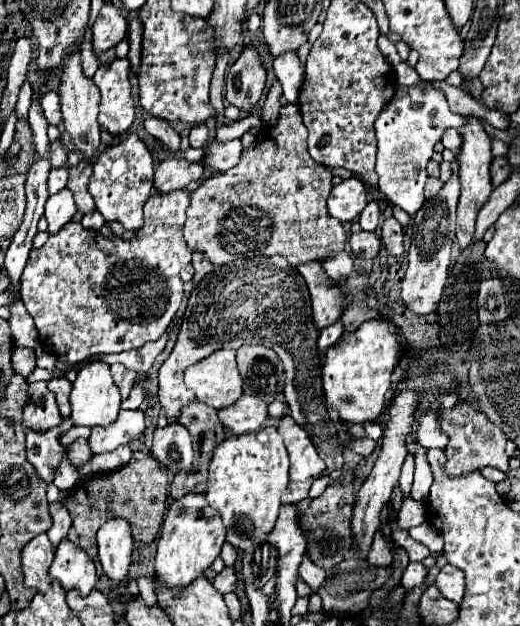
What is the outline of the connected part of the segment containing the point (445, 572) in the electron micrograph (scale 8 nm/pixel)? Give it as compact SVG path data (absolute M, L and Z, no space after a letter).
M445 565L441 567L439 575L437 575L437 581L435 581L435 587L443 593L443 597L455 601L455 603L461 603L463 599L463 571L453 567L453 565Z

